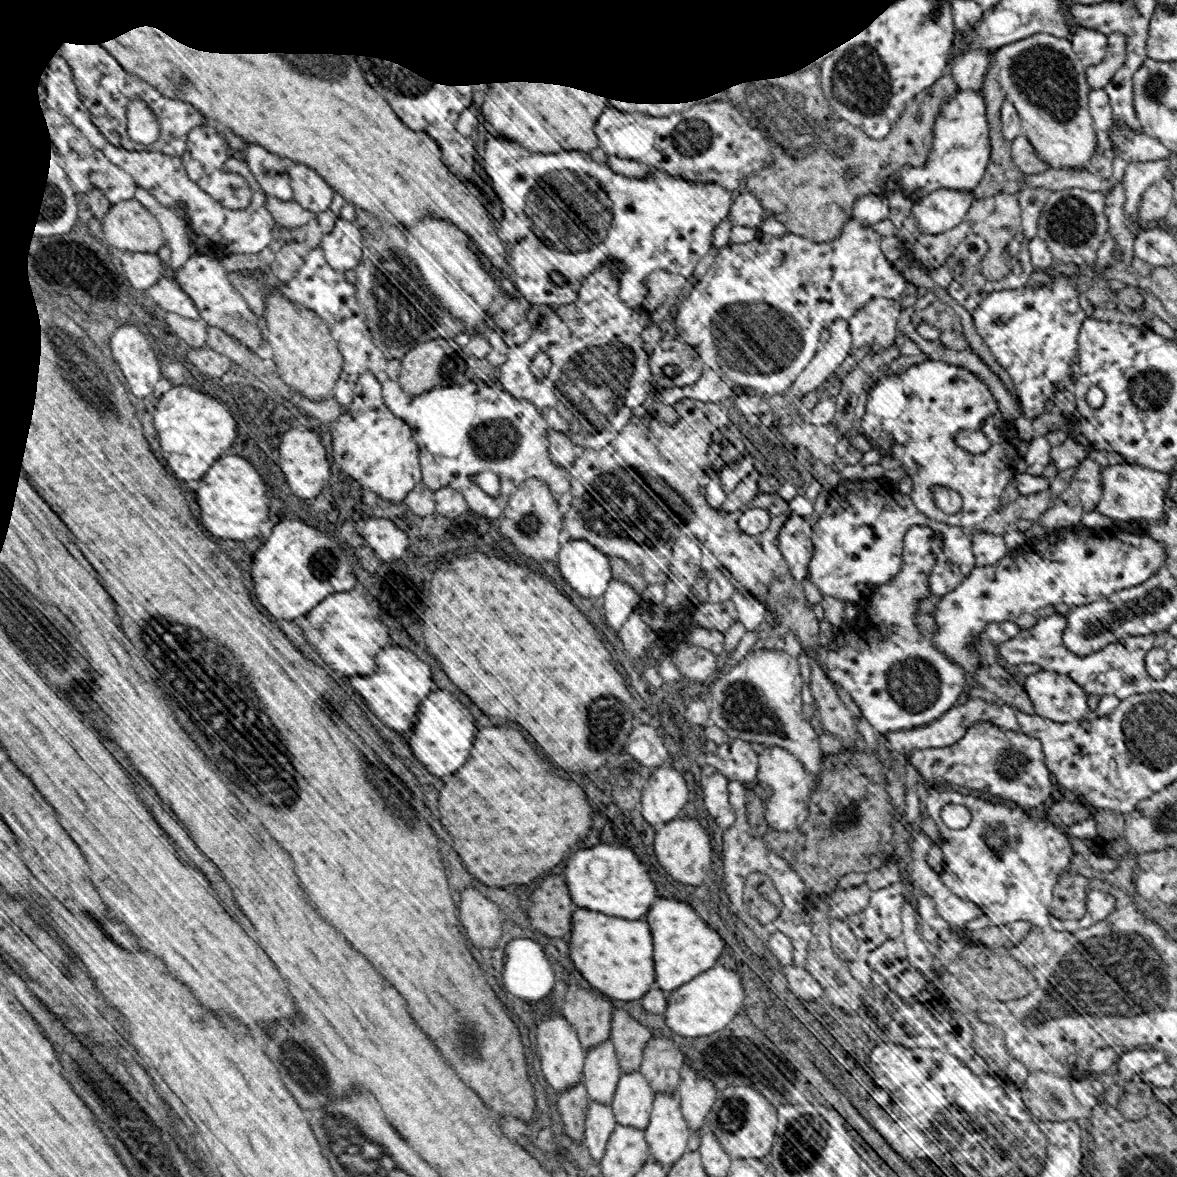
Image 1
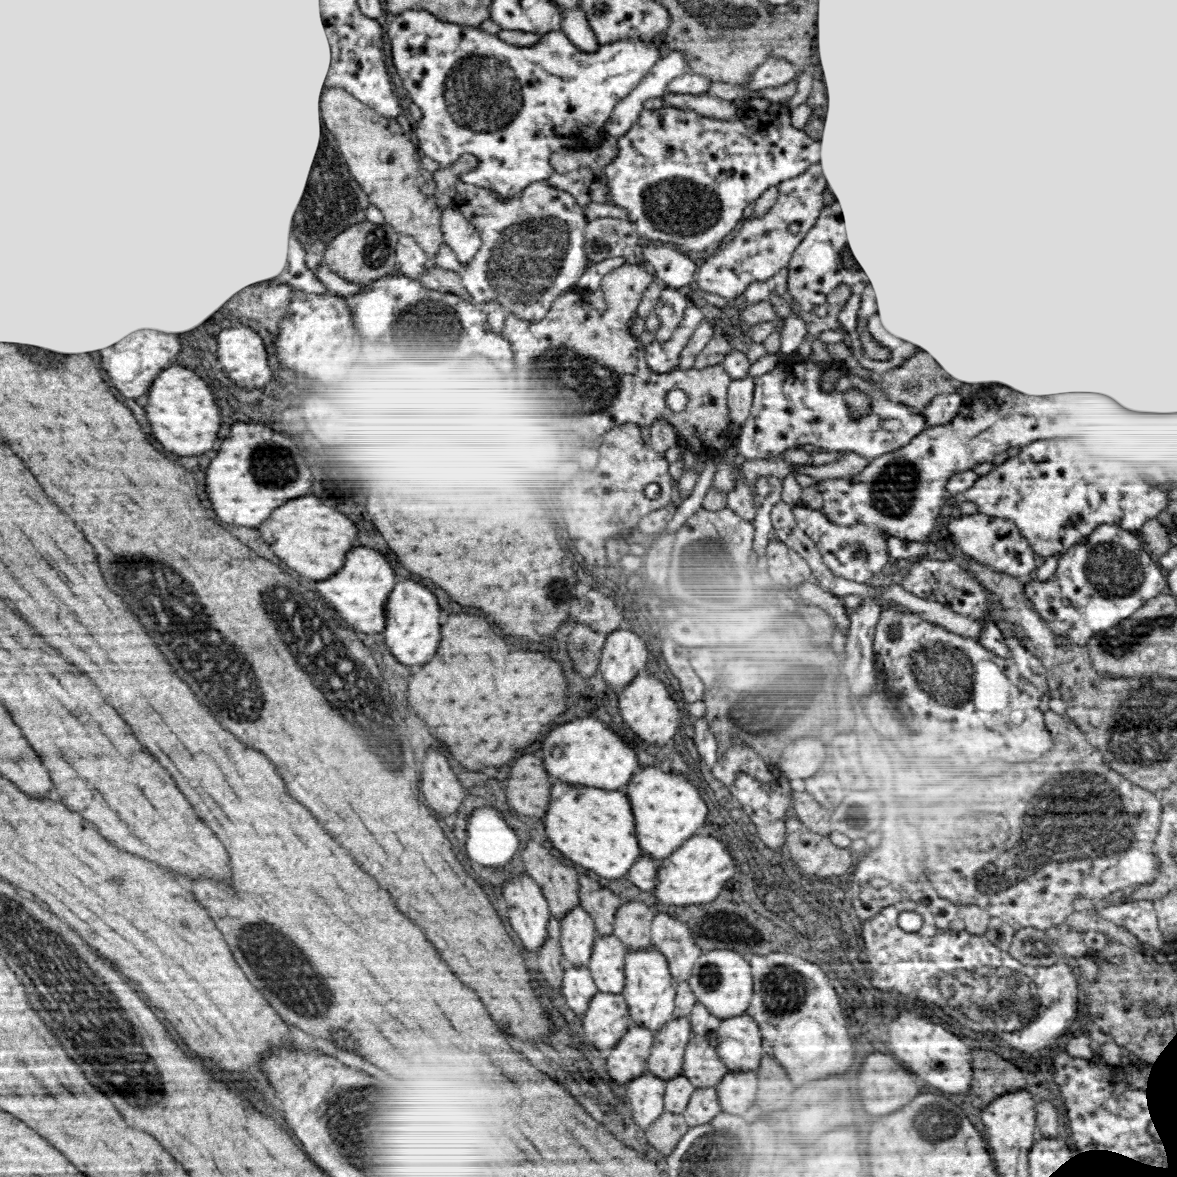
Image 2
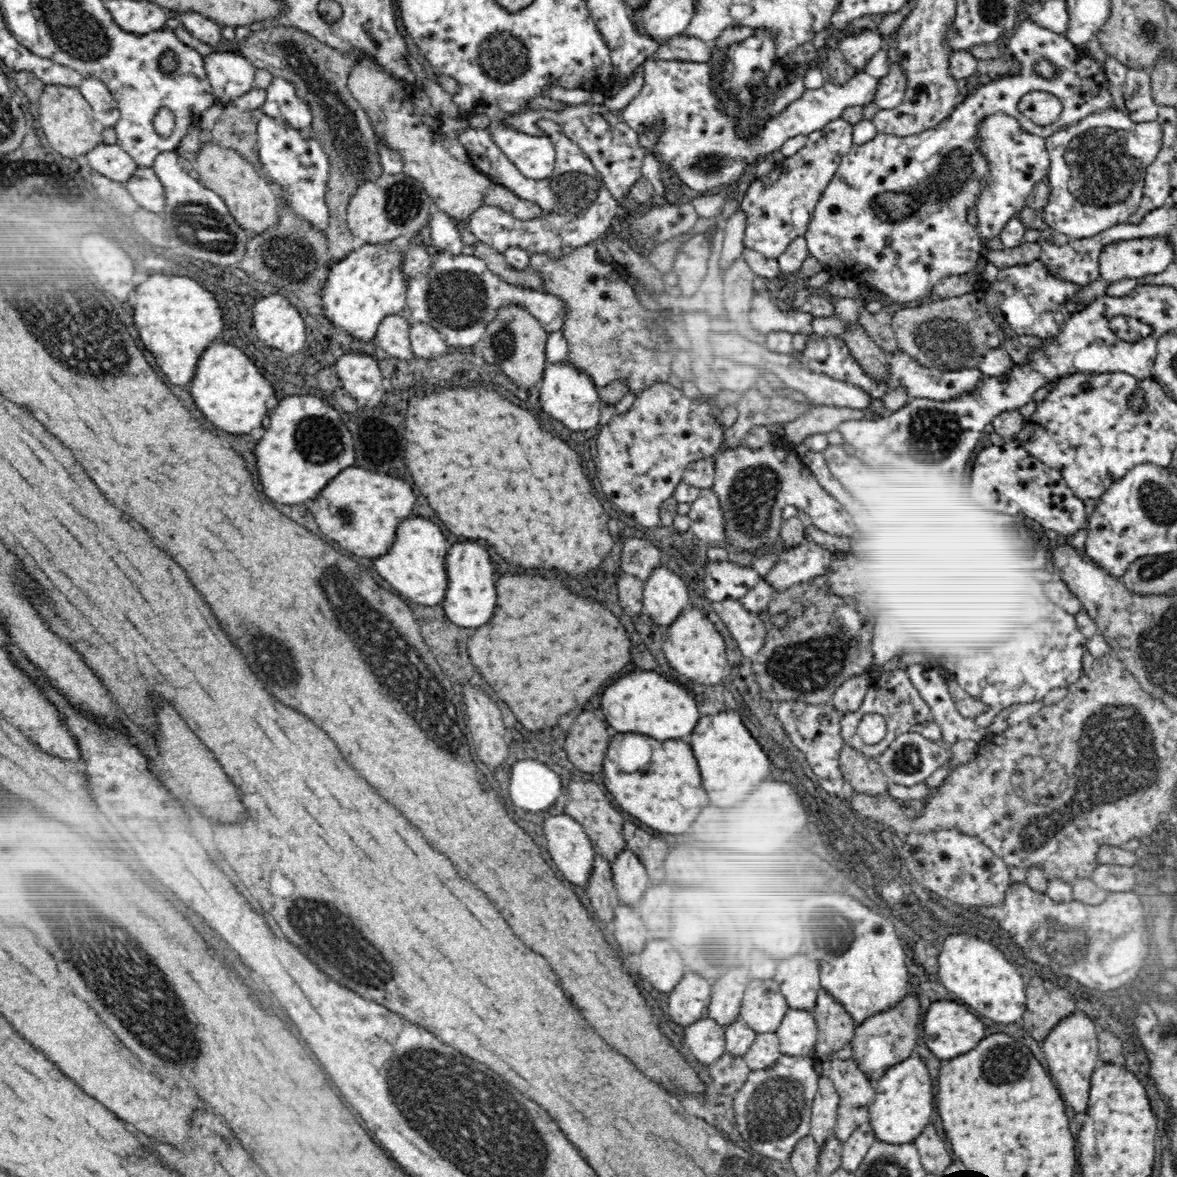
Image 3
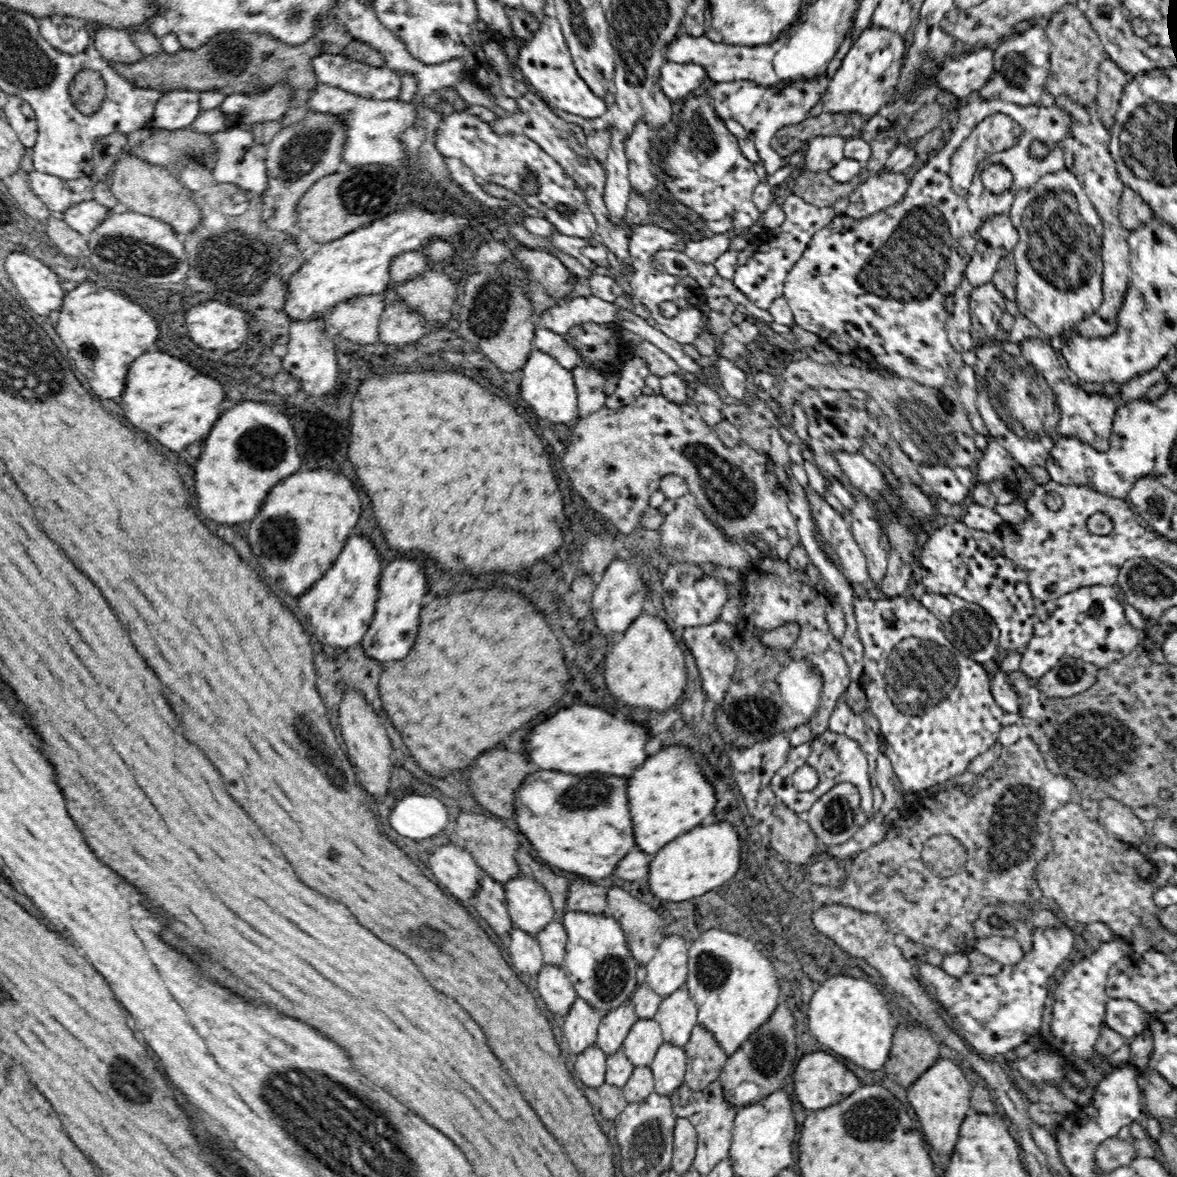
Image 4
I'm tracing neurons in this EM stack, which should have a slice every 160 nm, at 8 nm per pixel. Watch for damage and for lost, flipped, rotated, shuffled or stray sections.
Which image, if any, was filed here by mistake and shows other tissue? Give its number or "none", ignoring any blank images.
none

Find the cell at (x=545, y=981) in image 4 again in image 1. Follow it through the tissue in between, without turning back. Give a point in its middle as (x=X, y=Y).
(x=629, y=1151)

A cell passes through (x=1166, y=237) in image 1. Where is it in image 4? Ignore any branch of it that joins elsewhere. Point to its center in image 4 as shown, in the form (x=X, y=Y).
(x=968, y=75)

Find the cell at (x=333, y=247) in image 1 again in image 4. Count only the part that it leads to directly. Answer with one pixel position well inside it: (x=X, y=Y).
(x=247, y=111)

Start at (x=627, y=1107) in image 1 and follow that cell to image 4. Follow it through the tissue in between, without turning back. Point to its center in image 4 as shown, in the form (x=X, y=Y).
(x=553, y=939)

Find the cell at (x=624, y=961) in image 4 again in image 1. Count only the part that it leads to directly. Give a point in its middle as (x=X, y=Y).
(x=668, y=1135)

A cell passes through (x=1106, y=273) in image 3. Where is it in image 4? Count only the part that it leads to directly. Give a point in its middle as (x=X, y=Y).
(x=1168, y=282)

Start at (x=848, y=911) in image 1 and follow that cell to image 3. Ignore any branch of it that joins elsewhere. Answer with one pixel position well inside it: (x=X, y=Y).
(x=850, y=697)

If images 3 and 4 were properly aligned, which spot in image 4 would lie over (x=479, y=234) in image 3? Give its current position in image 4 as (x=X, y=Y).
(x=461, y=238)

